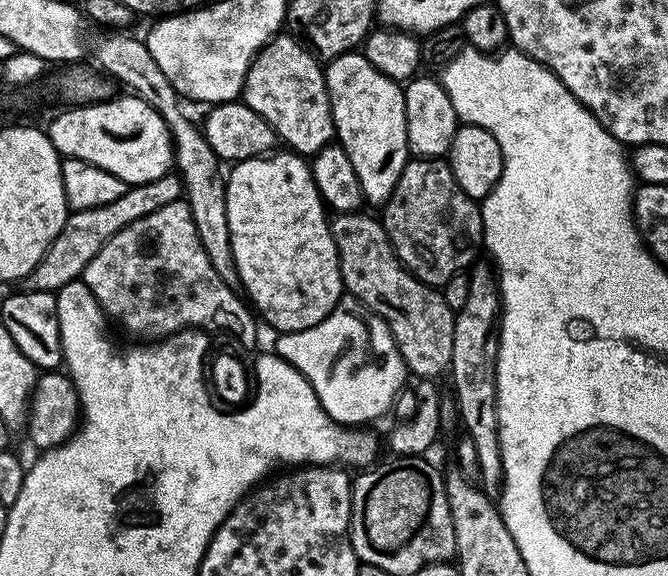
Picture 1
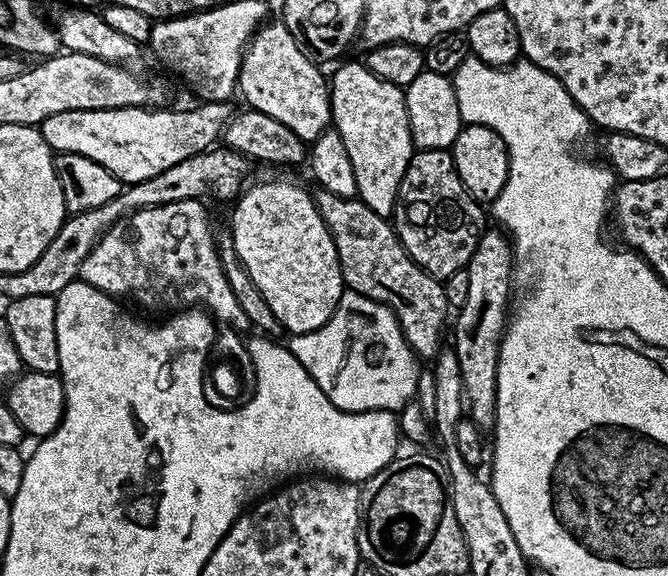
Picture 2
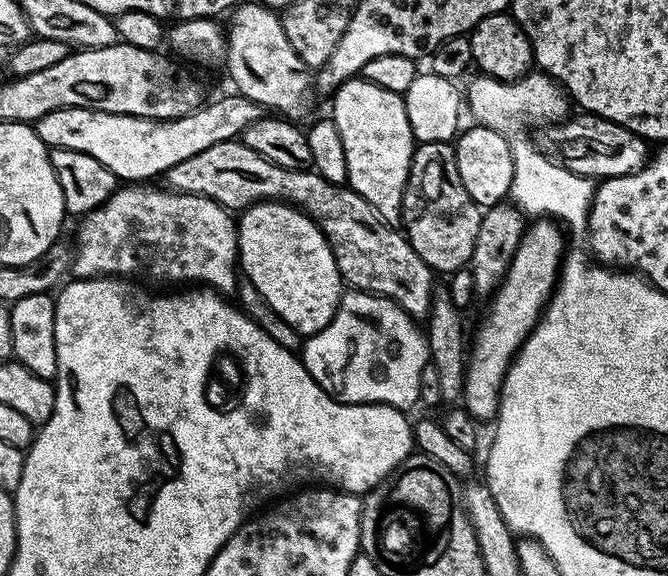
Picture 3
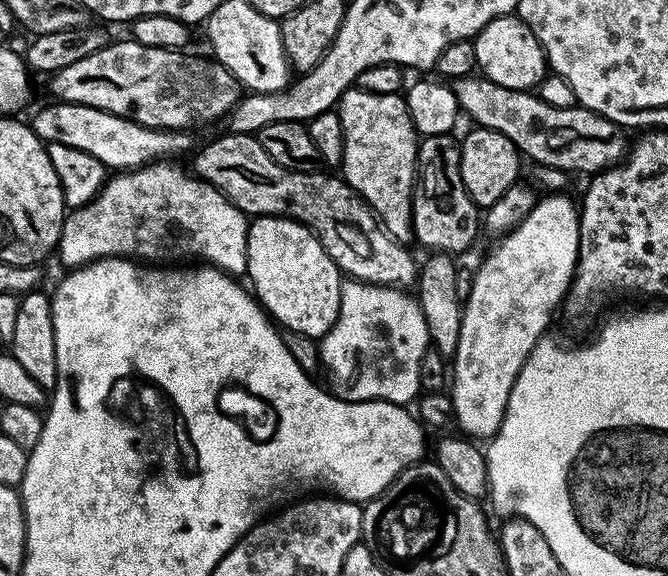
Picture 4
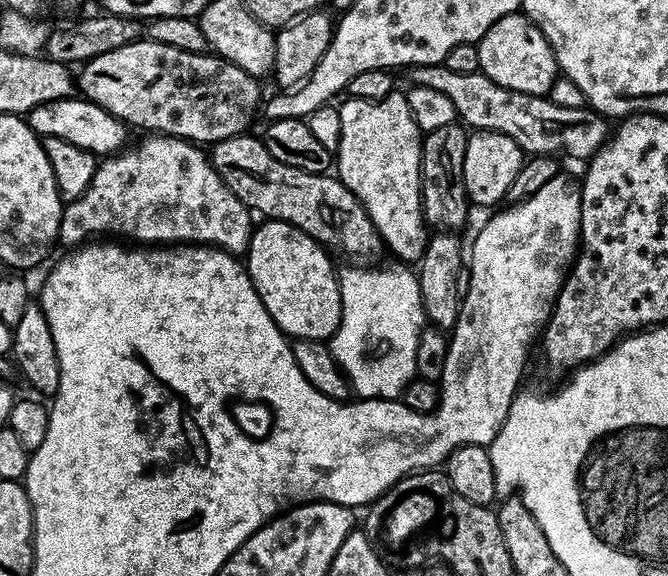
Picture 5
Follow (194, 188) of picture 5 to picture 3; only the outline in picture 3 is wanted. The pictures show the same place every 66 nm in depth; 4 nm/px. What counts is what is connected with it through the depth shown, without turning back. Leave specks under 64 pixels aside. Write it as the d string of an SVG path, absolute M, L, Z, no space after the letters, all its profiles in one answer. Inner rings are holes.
M152 182L125 183L117 187L116 193L105 204L83 216L74 239L71 275L77 280L98 276L135 278L140 282L153 280L156 284L172 284L168 286L207 286L221 294L235 293L238 283L238 224L233 213L205 196L173 192L154 185Z

